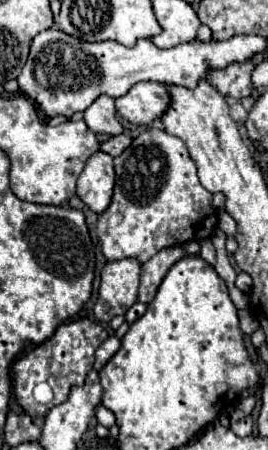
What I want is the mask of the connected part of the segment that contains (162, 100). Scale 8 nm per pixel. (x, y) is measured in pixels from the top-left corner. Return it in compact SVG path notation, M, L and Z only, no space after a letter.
M137 83L127 95L115 99L117 113L135 125L151 125L171 105L169 89L161 83Z

